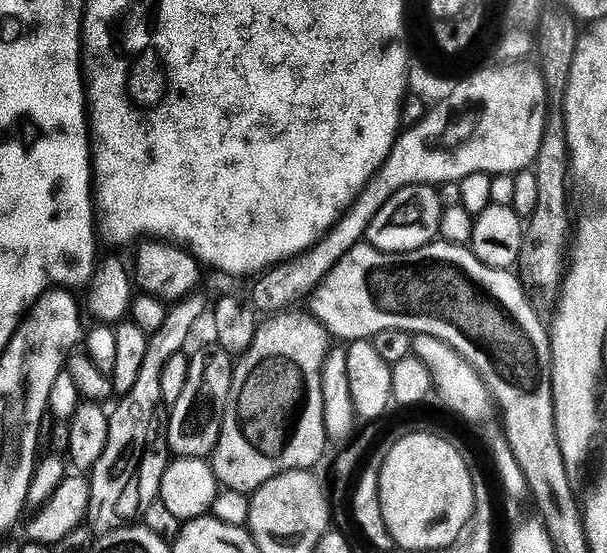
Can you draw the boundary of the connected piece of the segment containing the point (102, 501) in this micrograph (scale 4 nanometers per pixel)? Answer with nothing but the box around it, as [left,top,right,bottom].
[89,290,205,533]

